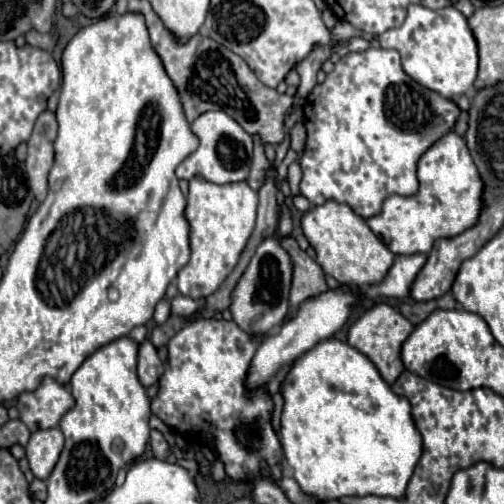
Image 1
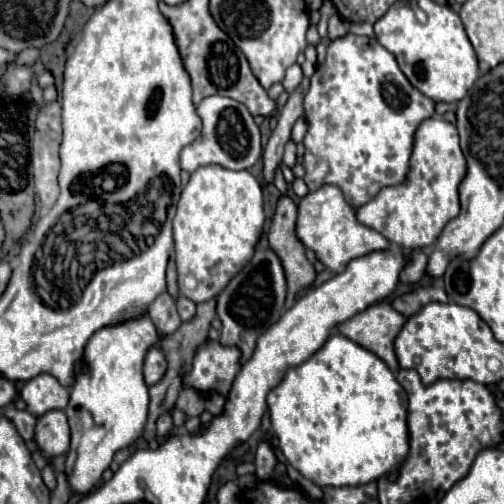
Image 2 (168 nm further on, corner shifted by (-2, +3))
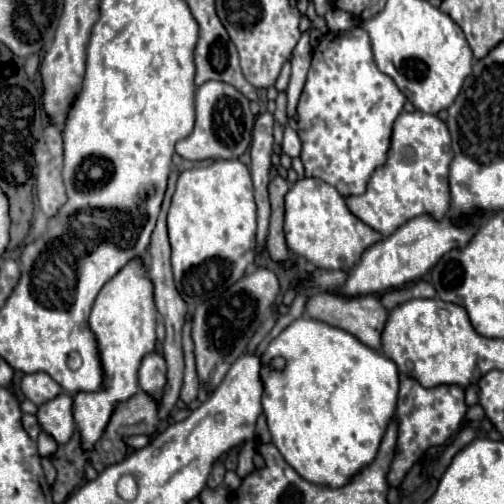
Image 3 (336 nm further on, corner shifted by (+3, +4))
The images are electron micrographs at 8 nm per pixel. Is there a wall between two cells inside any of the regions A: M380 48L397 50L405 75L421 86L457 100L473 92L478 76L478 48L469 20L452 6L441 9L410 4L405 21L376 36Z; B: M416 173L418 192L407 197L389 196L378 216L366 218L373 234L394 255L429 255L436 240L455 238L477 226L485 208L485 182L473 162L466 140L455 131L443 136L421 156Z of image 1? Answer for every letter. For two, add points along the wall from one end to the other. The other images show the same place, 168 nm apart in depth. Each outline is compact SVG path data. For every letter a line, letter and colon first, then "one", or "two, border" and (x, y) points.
A: one
B: one

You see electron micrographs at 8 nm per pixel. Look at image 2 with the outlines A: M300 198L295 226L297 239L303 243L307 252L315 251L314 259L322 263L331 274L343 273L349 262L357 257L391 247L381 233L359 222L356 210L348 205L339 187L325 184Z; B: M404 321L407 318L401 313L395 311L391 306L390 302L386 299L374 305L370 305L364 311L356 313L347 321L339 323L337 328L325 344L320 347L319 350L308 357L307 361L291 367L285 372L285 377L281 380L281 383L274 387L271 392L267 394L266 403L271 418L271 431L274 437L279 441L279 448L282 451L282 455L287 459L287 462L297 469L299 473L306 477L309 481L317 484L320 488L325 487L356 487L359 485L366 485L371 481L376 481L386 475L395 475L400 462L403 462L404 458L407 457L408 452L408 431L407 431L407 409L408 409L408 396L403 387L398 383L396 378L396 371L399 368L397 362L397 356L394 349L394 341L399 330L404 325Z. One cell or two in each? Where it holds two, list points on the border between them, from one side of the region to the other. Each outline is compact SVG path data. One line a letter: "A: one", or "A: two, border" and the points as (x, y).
A: one
B: two, border (335, 331), (344, 334), (364, 348), (374, 352), (394, 373)

